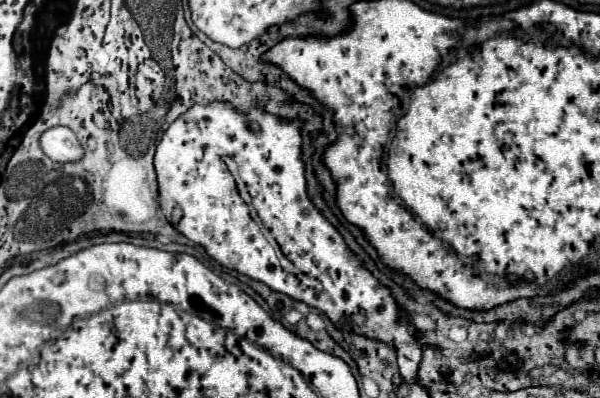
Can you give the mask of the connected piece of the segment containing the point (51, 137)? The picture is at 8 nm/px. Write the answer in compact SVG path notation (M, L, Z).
M53 126L39 138L43 152L55 162L75 162L83 156L77 136L67 126Z

